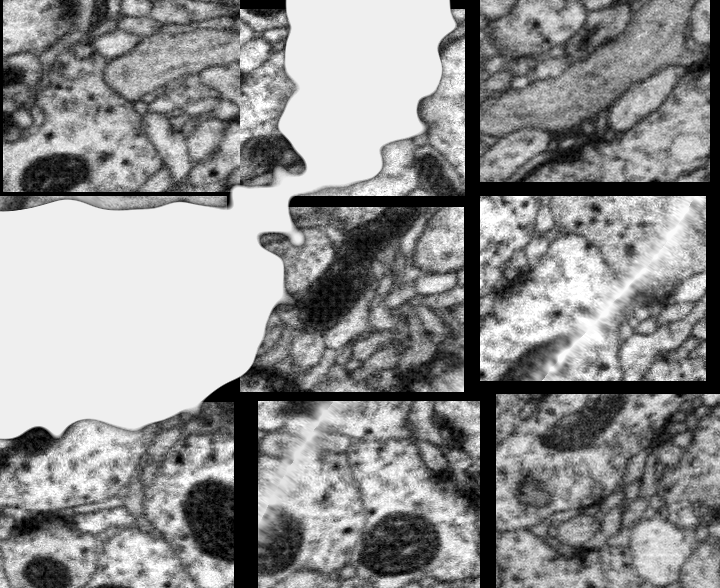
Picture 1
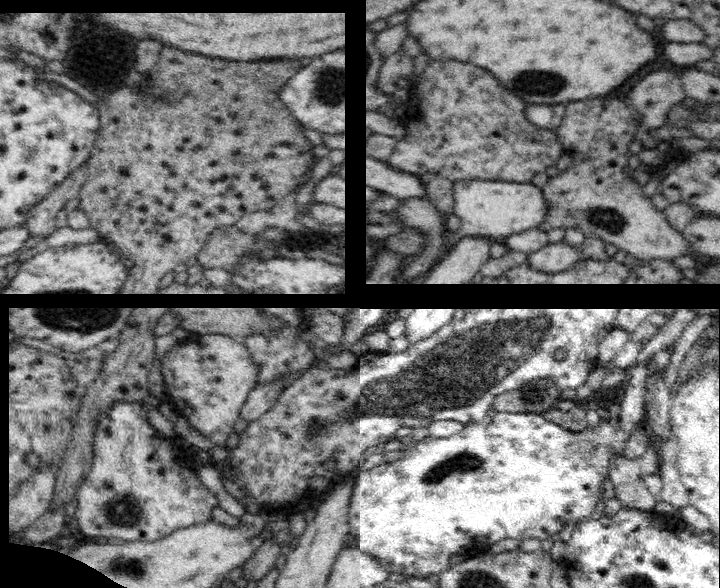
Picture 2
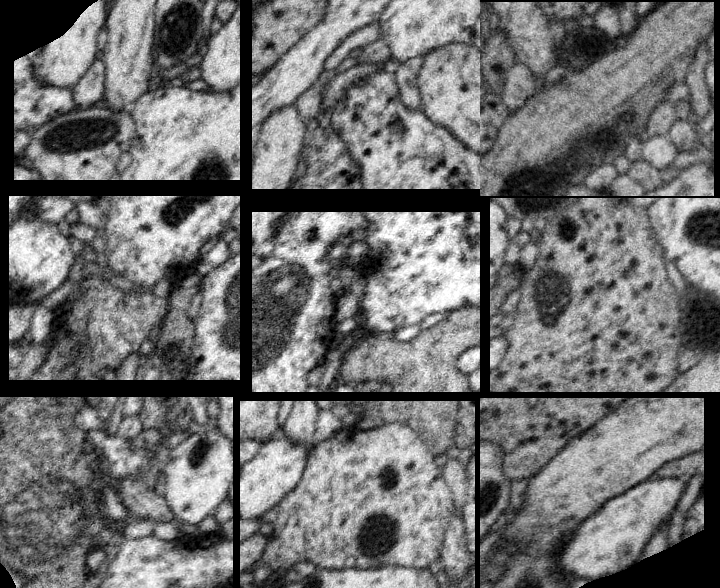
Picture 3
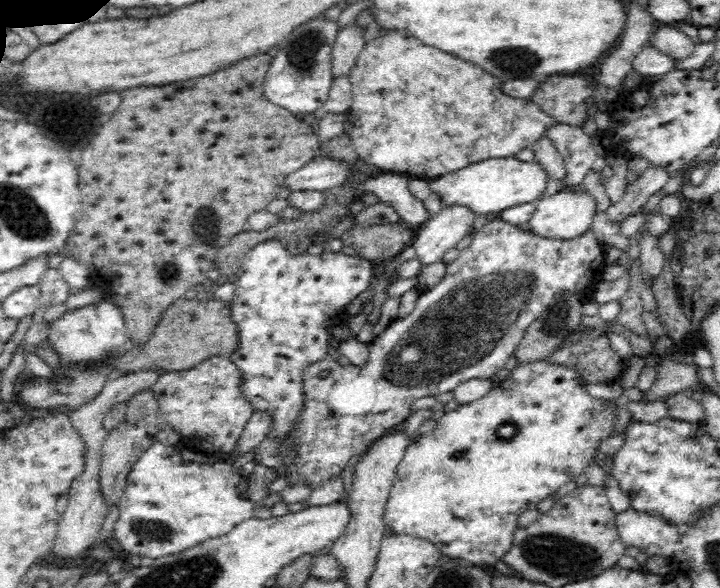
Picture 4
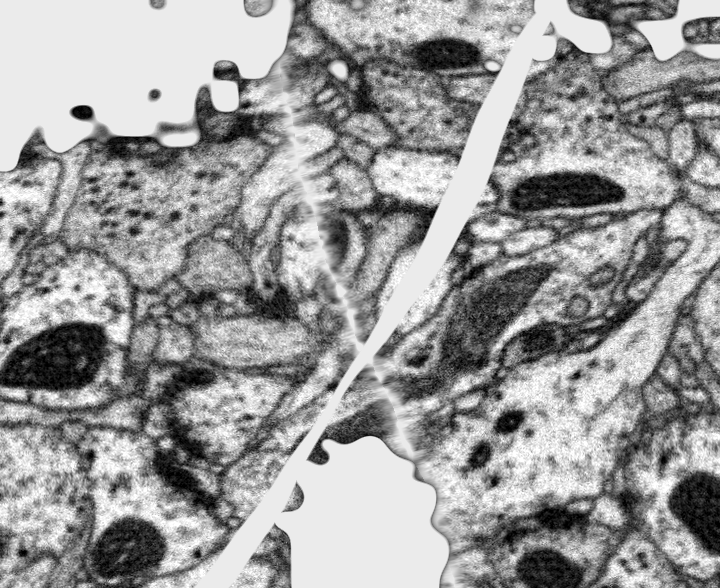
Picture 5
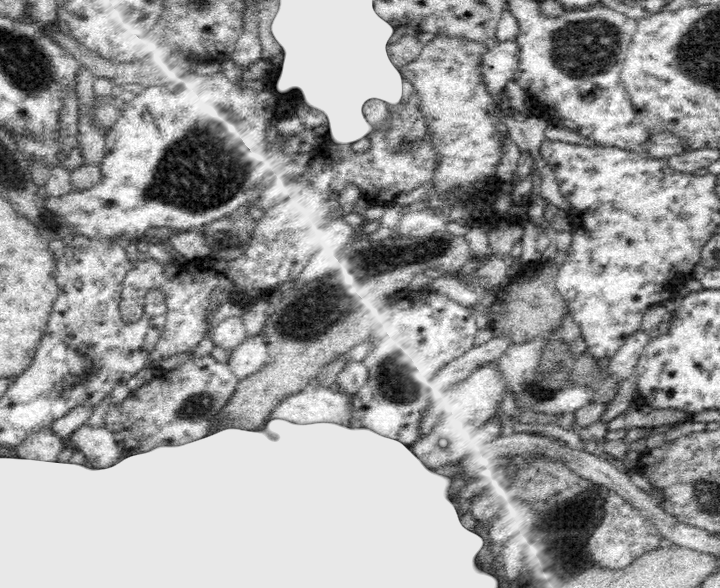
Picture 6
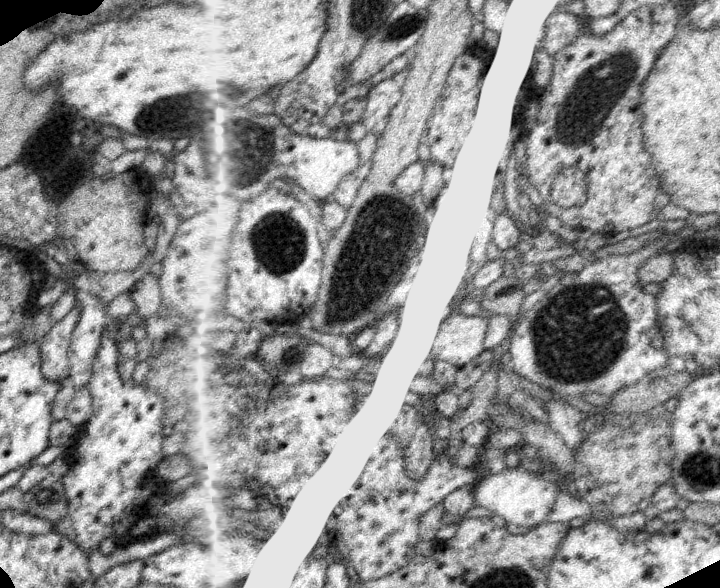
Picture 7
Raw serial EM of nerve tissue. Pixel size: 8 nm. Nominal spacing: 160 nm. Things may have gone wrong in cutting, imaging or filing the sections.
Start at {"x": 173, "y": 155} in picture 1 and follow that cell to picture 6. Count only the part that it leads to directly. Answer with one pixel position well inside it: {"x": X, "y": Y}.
{"x": 101, "y": 447}

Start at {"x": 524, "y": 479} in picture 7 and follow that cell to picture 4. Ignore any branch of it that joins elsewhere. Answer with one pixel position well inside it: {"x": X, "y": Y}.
{"x": 403, "y": 562}

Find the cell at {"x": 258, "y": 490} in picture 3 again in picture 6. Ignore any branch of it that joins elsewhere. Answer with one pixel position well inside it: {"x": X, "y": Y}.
{"x": 317, "y": 415}

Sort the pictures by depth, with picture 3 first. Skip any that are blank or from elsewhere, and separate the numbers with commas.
3, 4, 2, 5, 1, 6, 7

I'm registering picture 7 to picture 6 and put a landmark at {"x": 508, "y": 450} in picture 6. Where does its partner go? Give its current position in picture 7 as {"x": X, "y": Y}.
{"x": 144, "y": 221}

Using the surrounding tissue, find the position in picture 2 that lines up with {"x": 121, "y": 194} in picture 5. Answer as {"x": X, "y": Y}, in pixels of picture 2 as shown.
{"x": 146, "y": 164}

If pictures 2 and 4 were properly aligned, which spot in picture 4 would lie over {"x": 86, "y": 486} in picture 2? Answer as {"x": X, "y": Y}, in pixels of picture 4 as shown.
{"x": 114, "y": 527}

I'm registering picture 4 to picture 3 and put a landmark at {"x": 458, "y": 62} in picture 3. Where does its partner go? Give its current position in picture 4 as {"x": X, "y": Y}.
{"x": 188, "y": 440}

